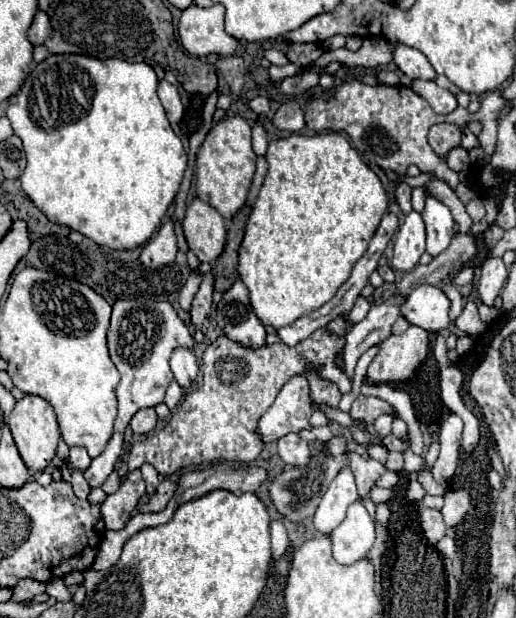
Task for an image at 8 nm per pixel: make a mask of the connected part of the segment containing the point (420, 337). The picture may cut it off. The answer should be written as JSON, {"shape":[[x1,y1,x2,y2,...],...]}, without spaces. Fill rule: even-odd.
{"shape":[[409,326,399,336,389,336,379,344,379,352,369,364,367,378,375,384,401,382,401,374,413,374,427,358,429,334,417,326]]}

